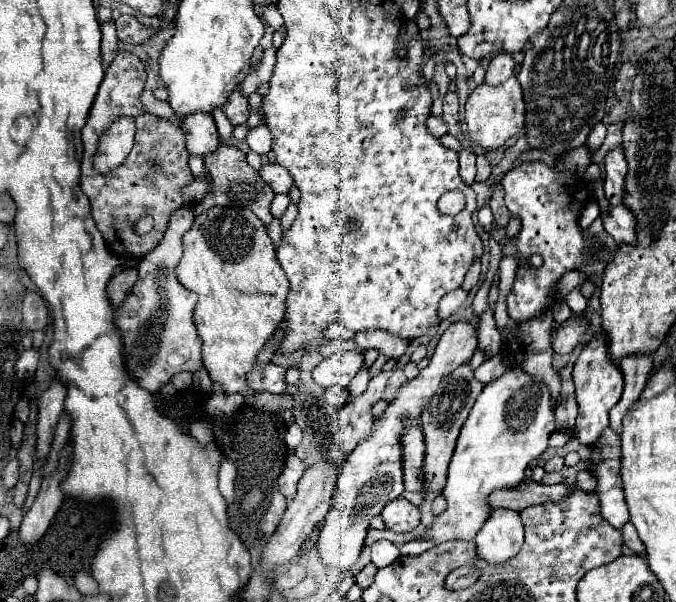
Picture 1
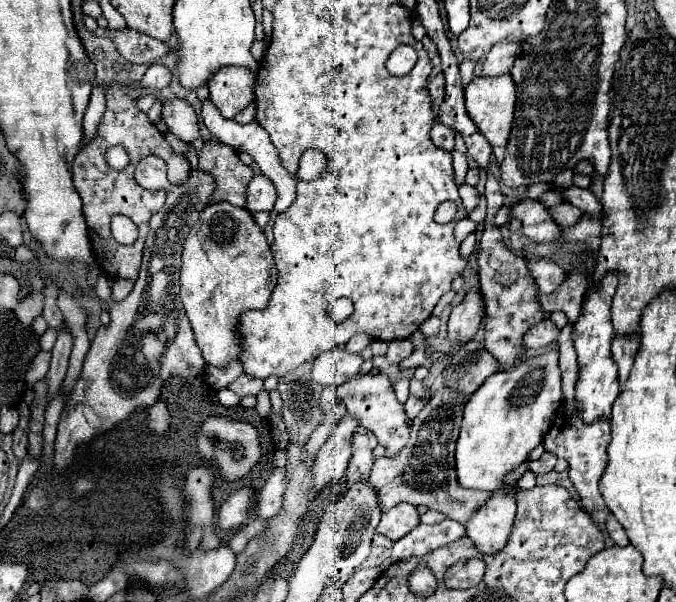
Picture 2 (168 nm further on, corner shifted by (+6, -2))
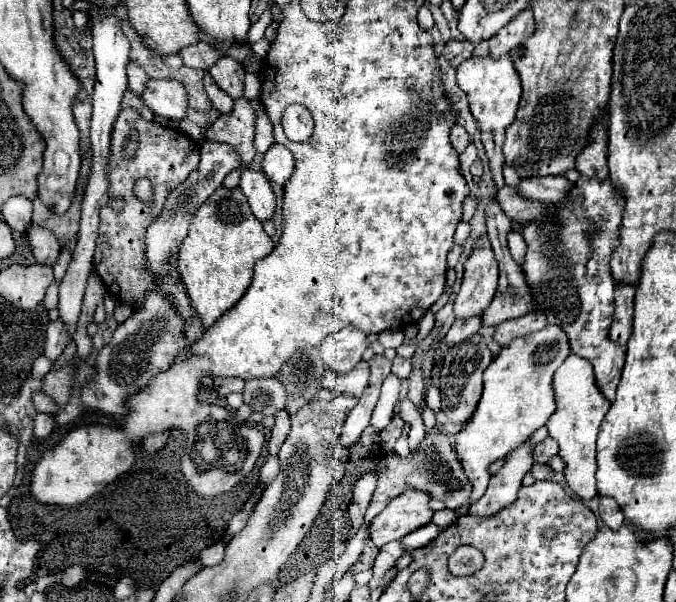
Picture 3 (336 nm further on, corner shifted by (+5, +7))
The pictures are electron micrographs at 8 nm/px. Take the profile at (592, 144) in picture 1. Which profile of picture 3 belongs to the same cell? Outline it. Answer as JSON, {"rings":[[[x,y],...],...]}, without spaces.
{"rings":[[[602,118],[602,122],[596,122],[590,128],[588,146],[576,156],[576,170],[580,172],[580,178],[576,180],[572,192],[556,204],[546,204],[548,214],[544,218],[524,222],[522,236],[528,248],[520,268],[532,292],[534,312],[542,312],[548,324],[556,322],[566,332],[570,350],[576,356],[582,356],[592,362],[598,388],[610,402],[614,402],[616,386],[620,382],[620,374],[624,366],[626,348],[612,342],[608,336],[612,314],[614,314],[614,278],[610,274],[610,254],[618,240],[618,226],[624,212],[624,194],[618,188],[614,188],[610,182],[606,156],[608,156],[608,118]]]}

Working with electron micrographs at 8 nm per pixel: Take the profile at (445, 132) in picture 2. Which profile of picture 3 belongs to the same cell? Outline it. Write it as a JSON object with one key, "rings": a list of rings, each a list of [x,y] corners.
{"rings":[[[454,124],[454,126],[452,126],[450,140],[452,140],[452,146],[458,150],[458,154],[462,154],[462,152],[466,150],[466,146],[470,144],[470,136],[468,136],[466,128],[460,126],[460,124]]]}

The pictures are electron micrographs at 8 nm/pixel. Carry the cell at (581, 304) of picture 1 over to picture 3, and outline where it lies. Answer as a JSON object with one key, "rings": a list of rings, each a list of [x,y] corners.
{"rings":[[[570,354],[566,362],[556,370],[554,374],[554,400],[556,400],[556,412],[548,418],[546,428],[554,440],[558,440],[560,446],[560,458],[564,460],[564,478],[566,484],[572,488],[574,494],[578,494],[584,500],[592,500],[598,496],[596,492],[596,438],[600,422],[604,420],[610,402],[604,398],[604,394],[596,386],[592,364],[576,354]]]}

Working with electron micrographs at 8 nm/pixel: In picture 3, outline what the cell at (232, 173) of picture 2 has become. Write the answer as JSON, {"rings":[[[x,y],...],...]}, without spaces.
{"rings":[[[238,98],[234,100],[234,110],[230,114],[222,114],[206,132],[206,140],[210,142],[226,142],[238,150],[242,156],[244,166],[240,170],[234,170],[234,174],[228,174],[224,180],[226,188],[236,188],[240,182],[242,170],[252,162],[256,148],[254,148],[254,120],[256,114],[252,108],[258,108],[256,100]]]}

